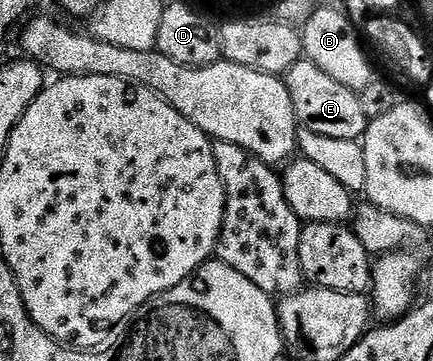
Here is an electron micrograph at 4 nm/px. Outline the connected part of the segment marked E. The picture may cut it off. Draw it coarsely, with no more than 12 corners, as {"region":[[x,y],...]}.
{"region":[[299,60],[285,74],[298,124],[329,139],[367,130],[360,94]]}

